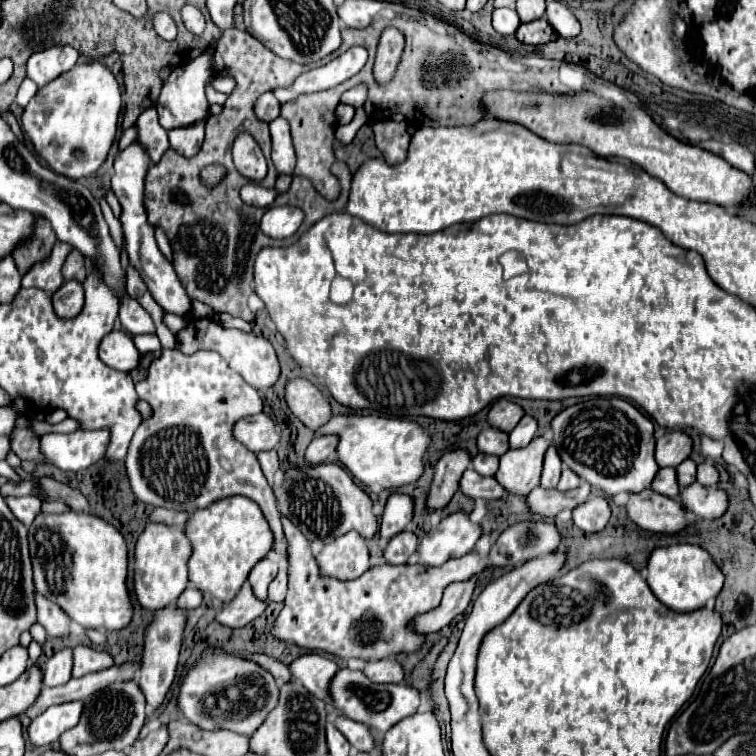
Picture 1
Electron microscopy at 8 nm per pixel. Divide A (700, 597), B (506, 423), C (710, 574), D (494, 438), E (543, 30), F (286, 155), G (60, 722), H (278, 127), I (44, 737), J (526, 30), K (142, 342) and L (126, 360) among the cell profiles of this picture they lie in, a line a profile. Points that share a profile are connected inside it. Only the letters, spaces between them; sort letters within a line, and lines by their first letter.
A C
B
D
E J
F H
G I
K
L

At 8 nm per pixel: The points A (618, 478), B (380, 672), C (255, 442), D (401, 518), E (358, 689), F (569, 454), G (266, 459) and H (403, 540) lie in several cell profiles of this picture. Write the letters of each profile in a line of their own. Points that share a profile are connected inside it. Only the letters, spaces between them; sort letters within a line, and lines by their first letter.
A F
B
C
D
E
G
H

